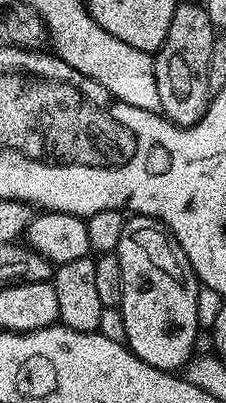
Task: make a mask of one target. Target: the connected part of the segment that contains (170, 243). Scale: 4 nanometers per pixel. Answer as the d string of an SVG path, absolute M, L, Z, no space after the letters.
M126 217L115 253L119 272L123 272L119 309L129 350L139 356L139 360L151 364L151 368L180 371L194 357L193 345L199 333L197 273L191 268L181 245L155 218Z

